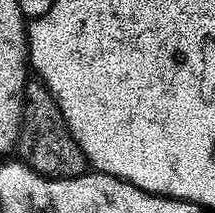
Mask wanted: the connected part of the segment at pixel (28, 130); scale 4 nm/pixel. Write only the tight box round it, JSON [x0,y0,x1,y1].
[18,78,88,179]

